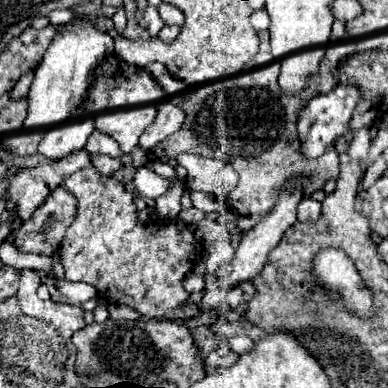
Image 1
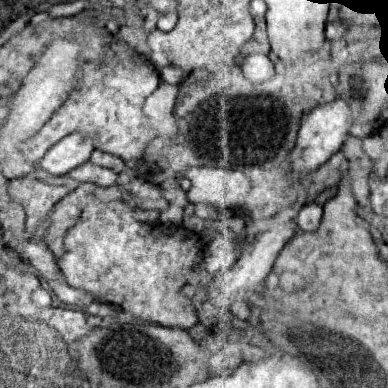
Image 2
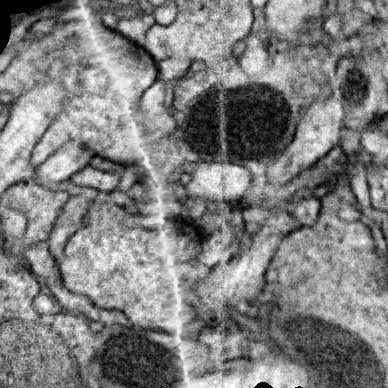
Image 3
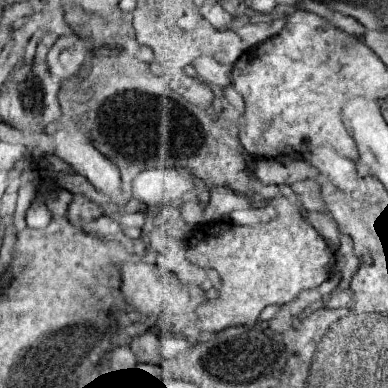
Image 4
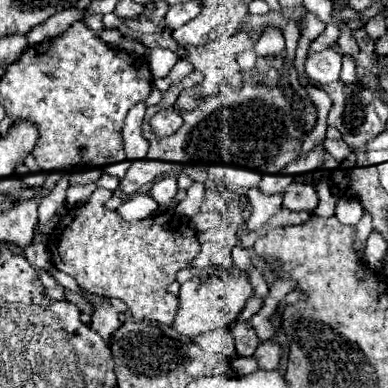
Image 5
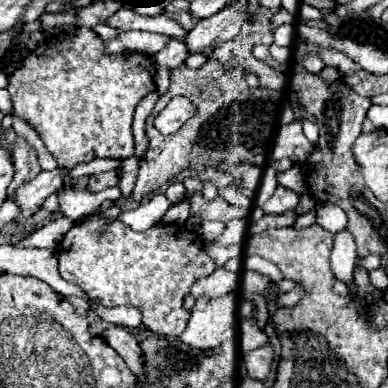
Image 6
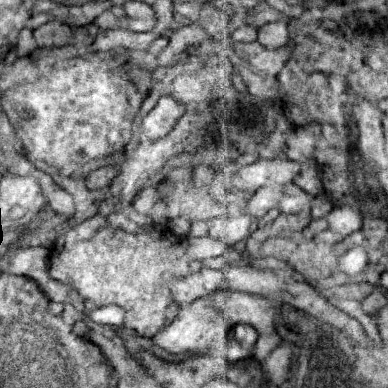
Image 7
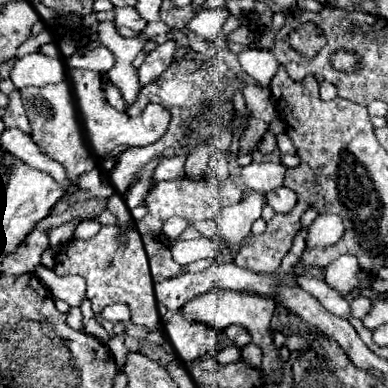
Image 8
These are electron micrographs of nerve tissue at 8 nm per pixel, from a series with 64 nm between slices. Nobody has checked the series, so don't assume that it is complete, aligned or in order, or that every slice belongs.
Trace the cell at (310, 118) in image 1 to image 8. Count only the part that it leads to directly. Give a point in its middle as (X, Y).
(234, 227)

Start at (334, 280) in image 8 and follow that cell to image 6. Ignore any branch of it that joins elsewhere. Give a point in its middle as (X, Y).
(343, 257)

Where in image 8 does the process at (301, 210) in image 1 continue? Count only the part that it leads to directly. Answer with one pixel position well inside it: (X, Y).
(282, 200)

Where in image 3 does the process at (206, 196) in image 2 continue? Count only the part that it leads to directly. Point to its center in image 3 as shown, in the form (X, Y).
(227, 182)

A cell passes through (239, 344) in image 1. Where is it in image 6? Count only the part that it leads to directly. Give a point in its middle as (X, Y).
(259, 361)

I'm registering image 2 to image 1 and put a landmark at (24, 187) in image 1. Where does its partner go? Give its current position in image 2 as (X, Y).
(27, 199)

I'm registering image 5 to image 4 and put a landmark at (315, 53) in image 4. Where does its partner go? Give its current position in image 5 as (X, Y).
(73, 61)

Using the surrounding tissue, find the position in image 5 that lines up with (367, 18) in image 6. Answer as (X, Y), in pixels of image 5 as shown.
(373, 28)

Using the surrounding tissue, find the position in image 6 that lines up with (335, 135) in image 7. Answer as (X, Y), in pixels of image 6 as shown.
(315, 133)

